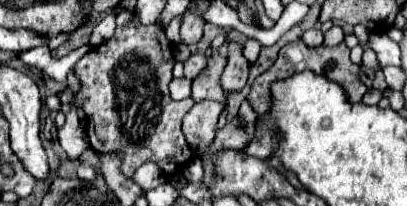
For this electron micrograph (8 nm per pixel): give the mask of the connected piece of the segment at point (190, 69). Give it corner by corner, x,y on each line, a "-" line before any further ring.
192,55
184,63
184,77
190,79
190,81
194,81
204,69
206,69
206,57
204,55

